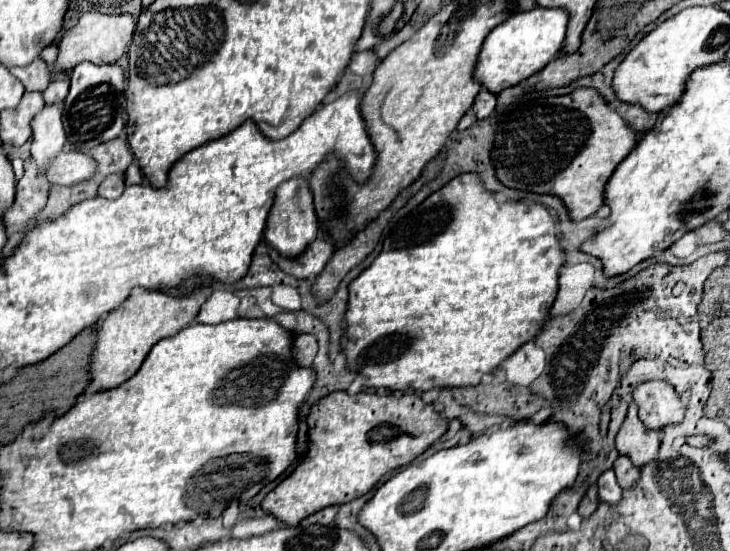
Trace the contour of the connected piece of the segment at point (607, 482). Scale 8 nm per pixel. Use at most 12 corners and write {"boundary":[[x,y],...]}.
{"boundary":[[614,470],[598,478],[598,496],[606,504],[622,500]]}

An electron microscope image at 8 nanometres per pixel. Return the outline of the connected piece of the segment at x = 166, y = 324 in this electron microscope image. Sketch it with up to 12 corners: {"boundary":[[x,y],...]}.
{"boundary":[[134,290],[96,330],[88,388],[130,380],[158,340],[196,318],[210,290]]}

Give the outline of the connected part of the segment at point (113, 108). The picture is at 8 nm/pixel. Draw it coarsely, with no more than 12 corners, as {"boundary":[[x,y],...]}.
{"boundary":[[74,66],[68,142],[90,150],[126,126],[126,72]]}

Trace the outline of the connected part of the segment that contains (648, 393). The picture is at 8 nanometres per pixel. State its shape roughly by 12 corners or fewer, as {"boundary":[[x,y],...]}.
{"boundary":[[662,380],[634,390],[644,426],[680,424],[686,404]]}

